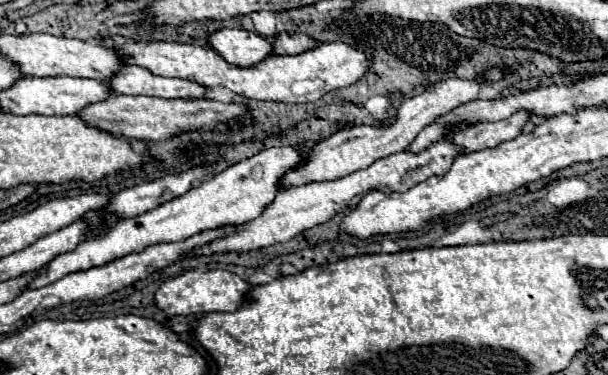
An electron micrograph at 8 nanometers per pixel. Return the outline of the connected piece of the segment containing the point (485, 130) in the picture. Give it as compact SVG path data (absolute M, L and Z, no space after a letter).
M517 111L515 115L511 115L503 121L479 123L479 125L465 127L465 129L457 131L451 141L455 145L461 145L463 155L483 151L483 149L493 149L493 147L521 135L521 127L527 123L527 119L529 119L527 111Z

